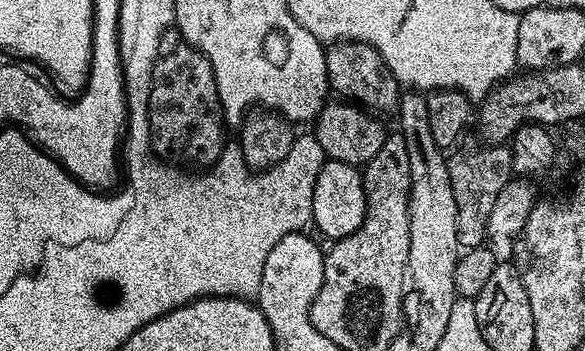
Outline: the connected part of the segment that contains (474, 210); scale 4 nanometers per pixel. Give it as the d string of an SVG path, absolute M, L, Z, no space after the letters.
M478 145L475 151L457 151L449 156L448 177L452 177L452 194L456 196L458 246L469 249L487 242L488 217L500 189L512 178L512 157L506 145Z

